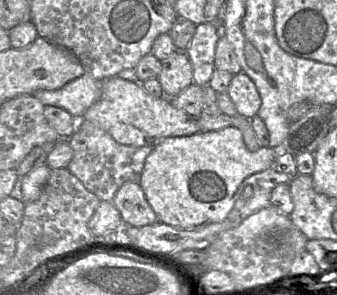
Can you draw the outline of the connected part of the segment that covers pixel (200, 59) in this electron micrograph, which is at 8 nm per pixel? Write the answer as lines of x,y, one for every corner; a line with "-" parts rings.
217,23
196,26
193,38
185,50
193,70
193,83
206,86
215,70
214,60
221,30

